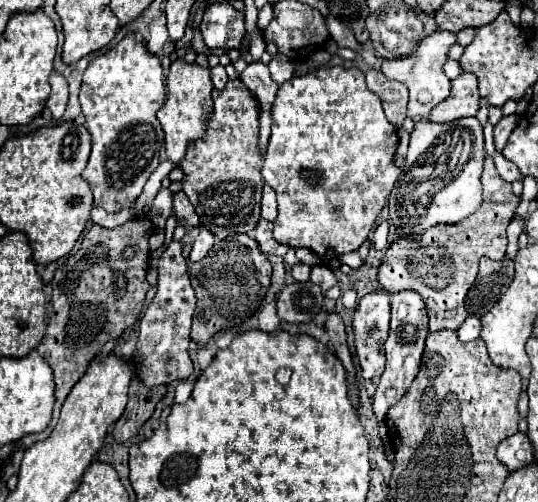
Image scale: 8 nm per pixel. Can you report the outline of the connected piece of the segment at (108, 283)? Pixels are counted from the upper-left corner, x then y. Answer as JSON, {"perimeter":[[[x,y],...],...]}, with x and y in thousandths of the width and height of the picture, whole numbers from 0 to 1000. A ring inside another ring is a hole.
{"perimeter":[[[264,426],[264,434],[257,438],[242,438],[230,450],[223,450],[223,458],[171,458],[156,470],[149,494],[141,506],[134,506],[115,534],[104,538],[100,554],[97,554],[97,625],[89,637],[89,653],[86,653],[86,669],[78,673],[74,689],[67,693],[74,701],[78,713],[89,717],[89,725],[100,737],[100,761],[104,761],[104,805],[100,805],[100,829],[97,841],[89,845],[89,853],[74,865],[48,865],[37,880],[30,880],[30,888],[52,892],[56,884],[71,880],[71,876],[86,876],[93,869],[93,861],[100,857],[104,841],[108,841],[108,825],[112,813],[126,789],[126,781],[134,777],[134,769],[156,749],[156,741],[164,737],[164,725],[175,717],[175,709],[186,701],[186,693],[204,681],[216,677],[234,653],[245,653],[253,645],[253,637],[260,633],[264,622],[264,602],[271,594],[275,582],[275,562],[271,562],[271,526],[275,526],[275,474],[286,466],[283,458],[283,438],[275,434],[275,426]],[[230,490],[249,490],[253,494],[253,510],[245,518],[230,518],[227,514],[227,498]]]}

